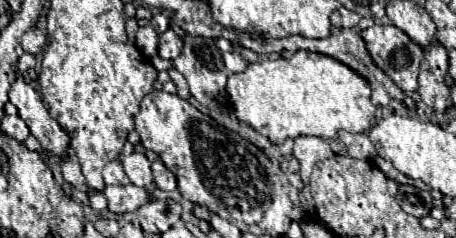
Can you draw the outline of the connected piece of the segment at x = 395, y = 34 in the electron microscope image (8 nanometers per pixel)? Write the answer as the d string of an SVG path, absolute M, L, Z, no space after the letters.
M375 24L361 32L371 60L401 88L415 92L423 50L397 26Z

